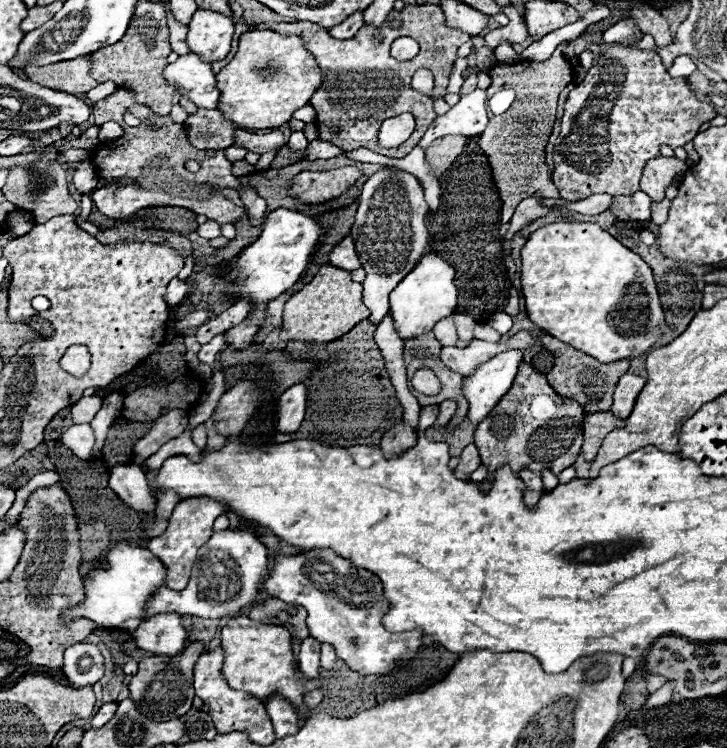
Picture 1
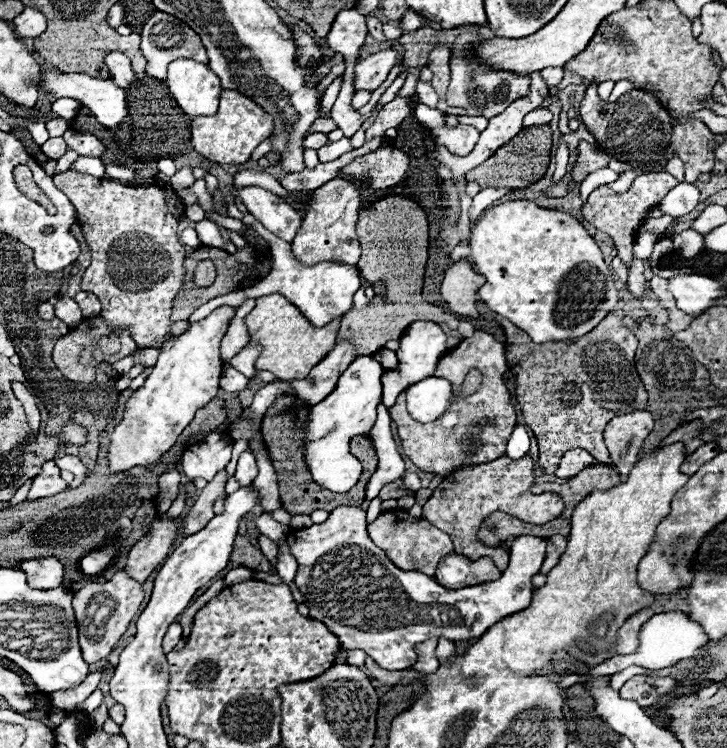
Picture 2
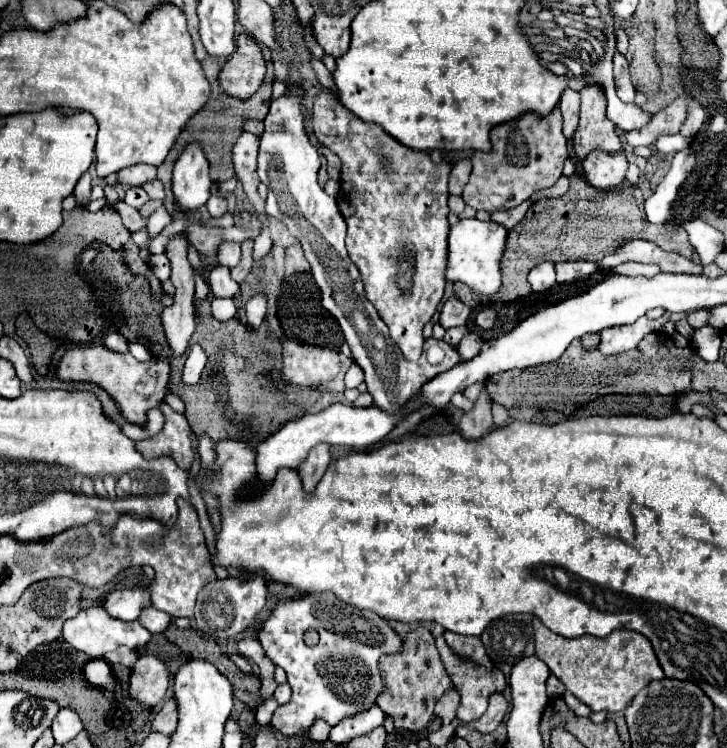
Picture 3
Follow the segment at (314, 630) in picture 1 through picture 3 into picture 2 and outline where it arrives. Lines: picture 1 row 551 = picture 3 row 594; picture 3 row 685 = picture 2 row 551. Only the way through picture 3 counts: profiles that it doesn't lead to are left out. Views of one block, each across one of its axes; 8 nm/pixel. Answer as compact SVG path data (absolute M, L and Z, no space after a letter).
M338 506L330 512L322 524L300 528L287 537L290 554L298 560L298 574L294 578L298 590L304 594L304 604L310 608L310 618L326 624L326 628L338 636L344 650L364 650L384 670L406 670L416 662L414 646L432 638L444 636L452 642L470 640L484 634L496 620L516 614L530 604L530 580L540 572L546 556L546 540L538 536L520 536L510 548L510 564L502 572L500 580L468 586L462 590L448 590L434 578L422 572L404 572L396 568L380 548L374 546L366 532L366 510L360 506Z

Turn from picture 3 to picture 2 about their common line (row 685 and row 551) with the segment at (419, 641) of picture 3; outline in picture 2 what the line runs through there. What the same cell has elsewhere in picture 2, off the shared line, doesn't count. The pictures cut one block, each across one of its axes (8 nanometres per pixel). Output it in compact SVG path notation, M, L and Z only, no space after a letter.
M386 510L374 522L368 524L368 534L374 544L386 552L386 556L400 570L420 570L428 576L434 576L438 562L452 552L452 538L432 526L424 518L414 518L406 510Z

